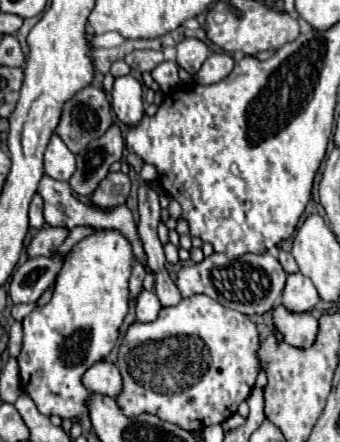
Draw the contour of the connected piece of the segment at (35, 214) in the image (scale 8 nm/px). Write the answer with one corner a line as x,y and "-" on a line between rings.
36,193
32,203
30,203
30,227
40,229
44,225
44,215
42,215
42,197

